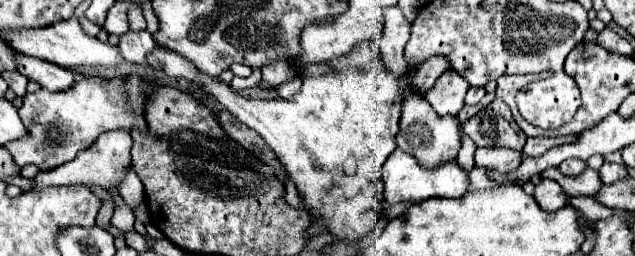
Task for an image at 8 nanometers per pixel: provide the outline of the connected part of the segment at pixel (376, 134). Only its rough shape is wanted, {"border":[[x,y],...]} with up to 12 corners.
{"border":[[355,45],[293,99],[245,99],[165,47],[149,65],[201,81],[287,167],[337,239],[385,207],[417,67]]}

